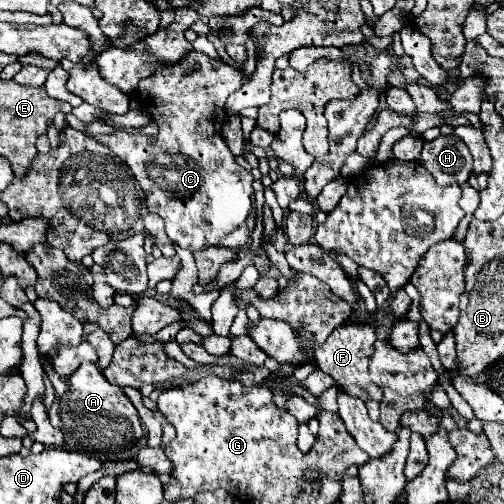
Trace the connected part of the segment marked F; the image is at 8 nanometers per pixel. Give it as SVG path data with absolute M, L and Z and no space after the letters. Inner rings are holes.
M347 324L339 326L331 332L331 336L325 340L321 348L315 350L315 364L319 370L329 374L339 388L345 392L359 396L361 400L377 398L377 390L371 388L373 382L367 376L367 356L373 352L373 342L377 340L373 328L369 324Z

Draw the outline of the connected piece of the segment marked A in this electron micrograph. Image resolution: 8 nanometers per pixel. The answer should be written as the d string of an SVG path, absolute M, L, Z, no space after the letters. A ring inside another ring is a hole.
M84 361L71 376L69 376L69 392L53 402L49 410L51 424L59 428L65 436L67 448L77 448L79 452L93 452L93 456L109 456L123 448L133 448L141 436L141 420L125 396L123 388L105 380L97 364Z

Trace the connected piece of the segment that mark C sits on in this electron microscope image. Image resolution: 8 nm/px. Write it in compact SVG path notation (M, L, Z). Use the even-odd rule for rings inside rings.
M191 50L179 64L161 68L139 82L141 104L159 126L155 136L115 132L95 138L107 144L131 168L135 180L145 190L147 210L159 214L165 220L167 236L189 252L209 246L243 250L255 228L253 176L235 162L221 138L221 124L227 116L225 100L241 84L241 74L235 68ZM195 62L199 62L199 70L193 70Z

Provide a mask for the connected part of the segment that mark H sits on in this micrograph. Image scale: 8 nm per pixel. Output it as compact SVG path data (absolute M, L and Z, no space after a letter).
M441 134L433 142L425 142L419 160L440 186L465 184L471 174L469 148L453 134Z

